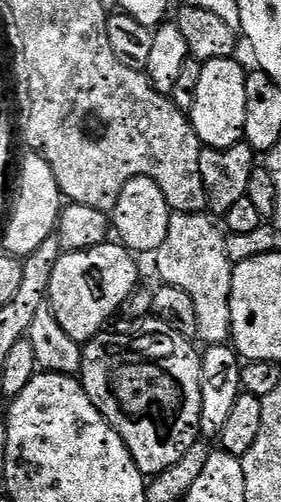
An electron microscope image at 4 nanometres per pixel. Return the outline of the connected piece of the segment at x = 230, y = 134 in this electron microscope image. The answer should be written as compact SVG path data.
M235 57L210 60L200 67L198 88L194 92L194 104L190 111L190 117L194 132L198 132L201 147L210 150L225 150L244 141L244 129L246 128L246 76L248 75L248 70L242 63L236 61Z

